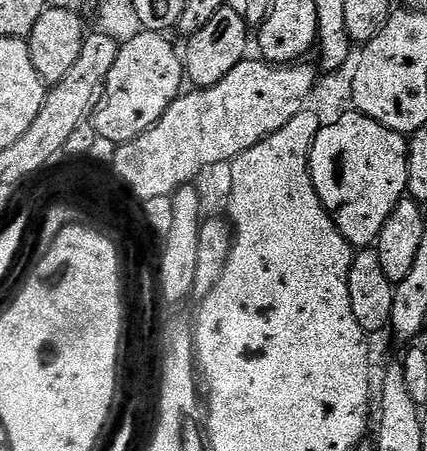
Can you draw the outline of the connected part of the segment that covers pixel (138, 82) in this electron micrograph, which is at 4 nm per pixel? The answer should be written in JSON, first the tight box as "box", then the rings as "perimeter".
{"box":[93,30,185,146],"perimeter":[[[144,30],[137,38],[120,43],[117,62],[109,70],[109,78],[93,112],[100,141],[108,140],[111,146],[118,146],[145,134],[184,91],[185,64],[180,49],[178,52],[167,38],[162,32]]]}

